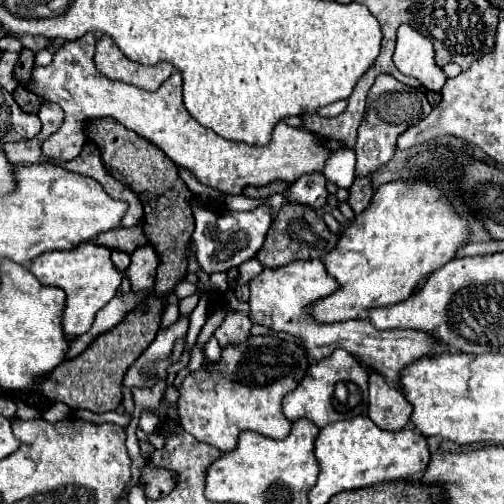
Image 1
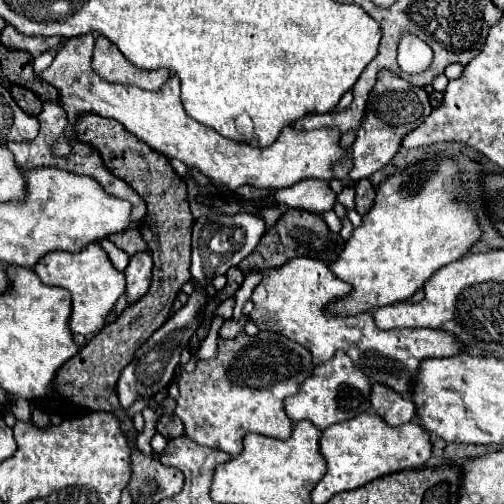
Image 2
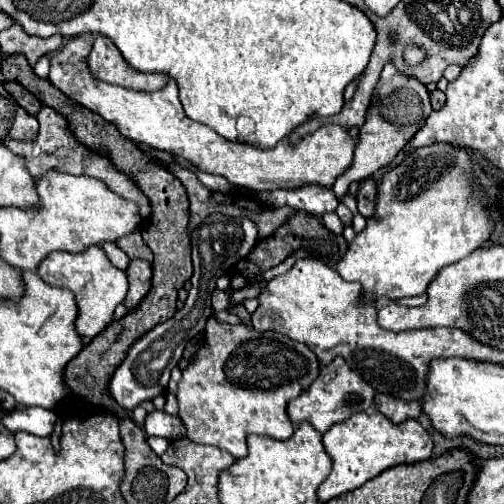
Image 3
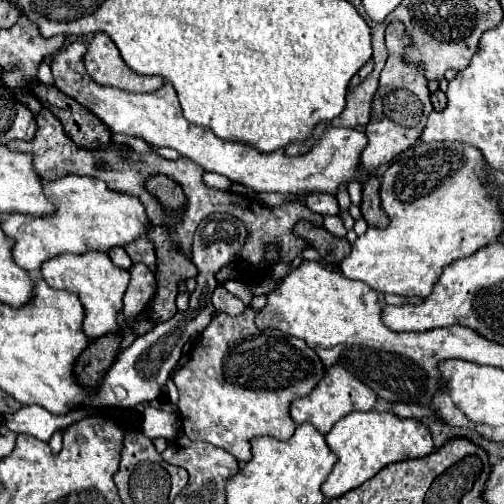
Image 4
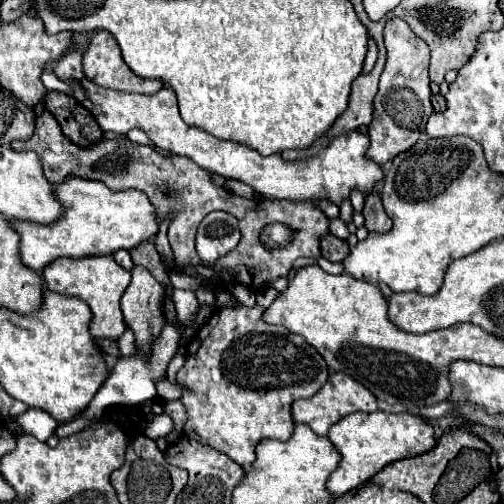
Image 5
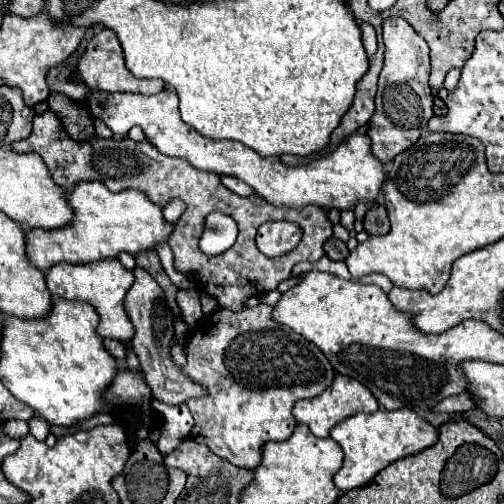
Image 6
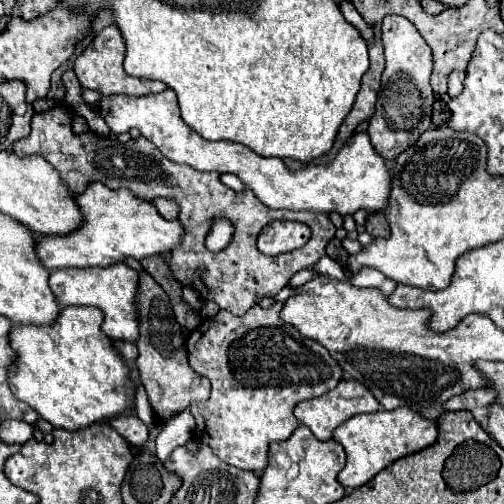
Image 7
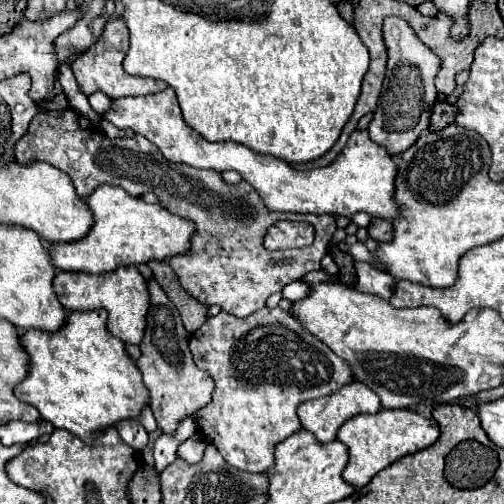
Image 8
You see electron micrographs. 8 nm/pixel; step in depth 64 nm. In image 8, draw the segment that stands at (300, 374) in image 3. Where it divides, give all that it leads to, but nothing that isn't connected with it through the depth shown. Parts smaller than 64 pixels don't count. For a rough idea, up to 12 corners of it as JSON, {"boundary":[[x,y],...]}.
{"boundary":[[220,312],[190,338],[216,384],[194,416],[230,466],[266,472],[298,404],[352,382],[290,316]]}

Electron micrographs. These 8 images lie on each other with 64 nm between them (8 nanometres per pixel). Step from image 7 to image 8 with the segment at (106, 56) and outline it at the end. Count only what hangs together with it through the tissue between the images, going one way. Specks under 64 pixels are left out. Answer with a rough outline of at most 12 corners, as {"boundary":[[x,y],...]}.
{"boundary":[[124,20],[106,24],[100,40],[72,62],[86,96],[154,94],[166,88],[122,68]]}

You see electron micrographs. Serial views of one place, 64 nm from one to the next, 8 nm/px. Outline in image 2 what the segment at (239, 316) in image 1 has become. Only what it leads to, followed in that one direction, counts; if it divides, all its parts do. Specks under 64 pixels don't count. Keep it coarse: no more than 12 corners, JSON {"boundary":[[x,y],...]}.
{"boundary":[[246,318],[226,320],[218,336],[232,340],[232,336],[238,336],[244,332]]}

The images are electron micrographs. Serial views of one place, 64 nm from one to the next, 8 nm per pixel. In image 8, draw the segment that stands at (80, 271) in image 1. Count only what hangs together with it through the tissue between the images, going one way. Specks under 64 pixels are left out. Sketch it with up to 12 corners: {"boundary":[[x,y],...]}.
{"boundary":[[136,266],[58,272],[66,310],[108,312],[108,332],[140,344],[148,288]]}

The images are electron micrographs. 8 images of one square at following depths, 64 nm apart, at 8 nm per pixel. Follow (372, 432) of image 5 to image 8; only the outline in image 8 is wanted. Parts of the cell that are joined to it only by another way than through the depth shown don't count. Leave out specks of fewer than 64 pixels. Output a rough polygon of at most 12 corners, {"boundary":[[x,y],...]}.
{"boundary":[[412,410],[358,414],[338,430],[344,482],[366,486],[432,446],[438,422]]}

